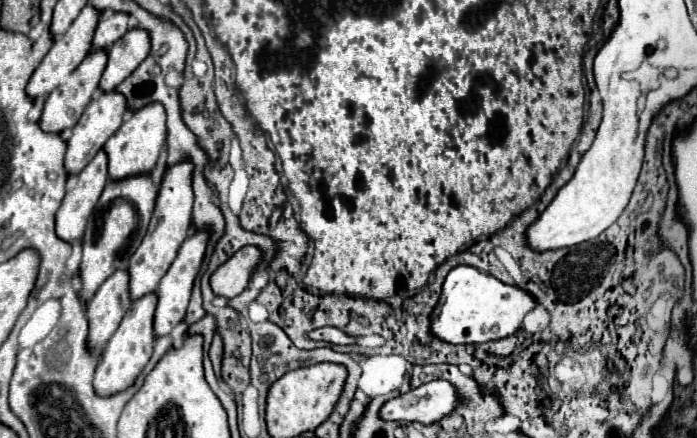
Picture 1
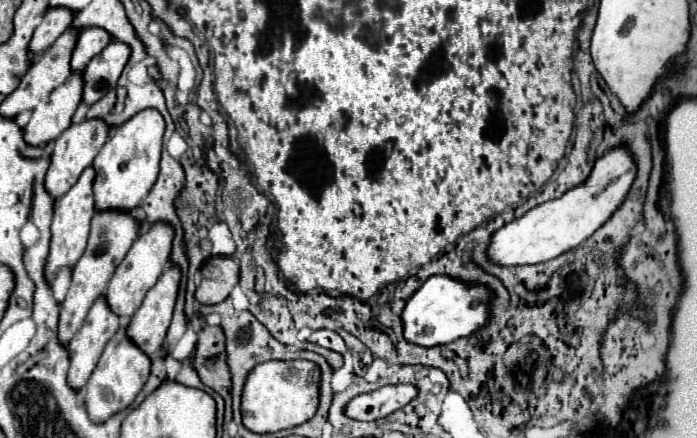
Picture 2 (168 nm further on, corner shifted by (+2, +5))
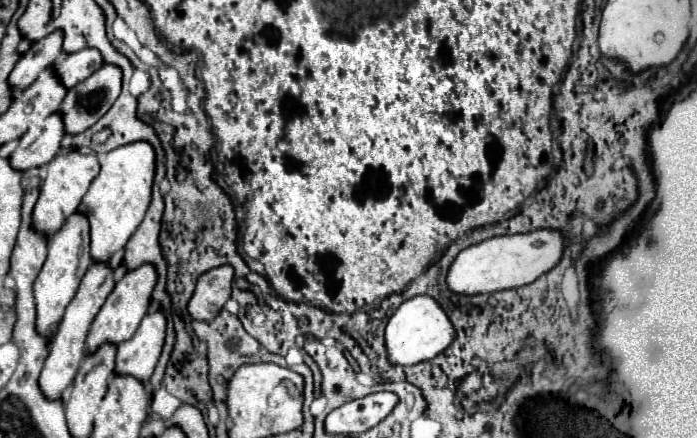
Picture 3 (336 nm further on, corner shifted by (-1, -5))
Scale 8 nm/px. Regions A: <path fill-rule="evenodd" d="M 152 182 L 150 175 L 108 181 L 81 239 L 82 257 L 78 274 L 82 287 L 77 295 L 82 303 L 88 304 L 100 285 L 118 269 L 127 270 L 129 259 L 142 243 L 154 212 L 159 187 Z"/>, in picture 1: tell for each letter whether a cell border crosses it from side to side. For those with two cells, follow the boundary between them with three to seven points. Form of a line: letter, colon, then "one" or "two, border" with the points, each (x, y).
A: one

